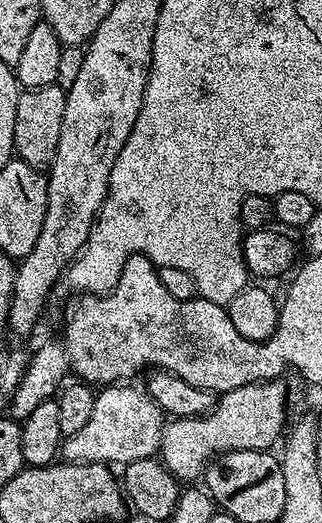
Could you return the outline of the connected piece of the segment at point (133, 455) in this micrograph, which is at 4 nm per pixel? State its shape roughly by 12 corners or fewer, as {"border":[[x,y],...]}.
{"border":[[99,388],[66,461],[125,467],[162,447],[164,414],[145,388]]}

